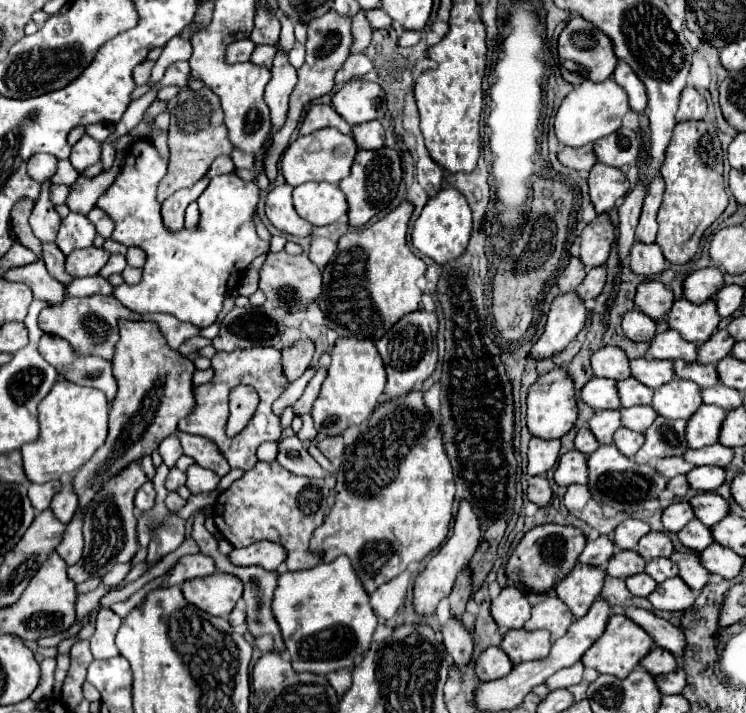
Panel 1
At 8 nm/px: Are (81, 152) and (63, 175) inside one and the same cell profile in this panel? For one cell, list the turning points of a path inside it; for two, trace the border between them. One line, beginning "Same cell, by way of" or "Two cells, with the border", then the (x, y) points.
Two cells, with the border (69, 159), (72, 163), (72, 166), (76, 168), (76, 170), (78, 170), (80, 174)

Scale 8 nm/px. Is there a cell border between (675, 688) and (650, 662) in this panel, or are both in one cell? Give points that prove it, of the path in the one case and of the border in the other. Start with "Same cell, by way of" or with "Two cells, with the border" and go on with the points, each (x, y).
Two cells, with the border (655, 677), (667, 674), (668, 672), (672, 672), (672, 670), (675, 670), (677, 667)

